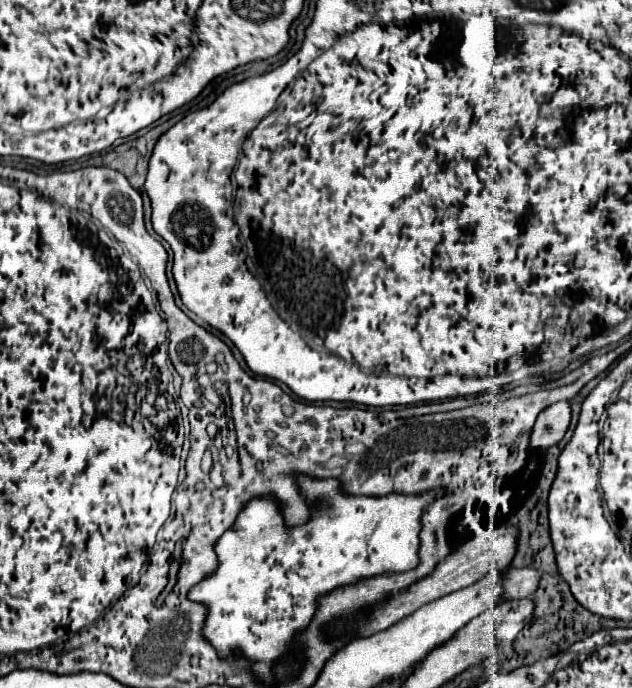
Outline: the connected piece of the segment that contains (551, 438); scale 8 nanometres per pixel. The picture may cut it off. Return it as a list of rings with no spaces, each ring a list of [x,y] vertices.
[[[559,401],[547,407],[539,417],[531,433],[531,449],[547,449],[563,439],[571,423],[571,403]]]

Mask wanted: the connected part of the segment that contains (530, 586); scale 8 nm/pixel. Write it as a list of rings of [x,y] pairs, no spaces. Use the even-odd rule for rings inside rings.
[[[523,567],[523,569],[507,569],[505,579],[503,579],[503,599],[523,599],[531,597],[533,591],[539,589],[543,573],[533,567]]]

